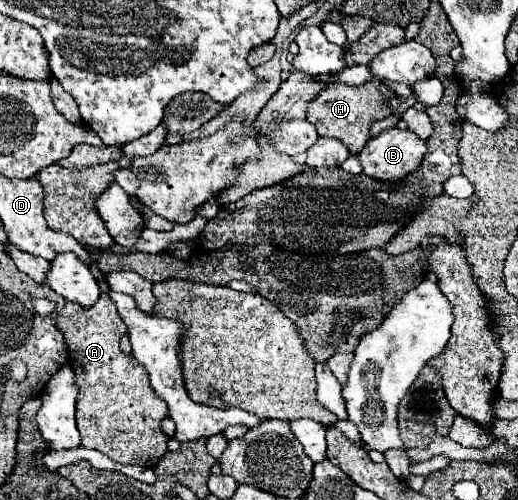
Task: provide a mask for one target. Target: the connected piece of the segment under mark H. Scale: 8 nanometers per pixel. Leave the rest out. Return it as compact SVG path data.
M331 82L307 108L307 120L311 124L315 124L319 136L329 136L329 138L337 138L341 140L351 154L359 154L361 148L367 144L369 140L369 128L373 122L383 120L387 116L391 116L391 108L389 108L389 100L391 100L393 92L383 84L383 82L373 82L373 92L371 92L371 84L363 84L363 86L349 86L349 84L341 84L341 82Z

